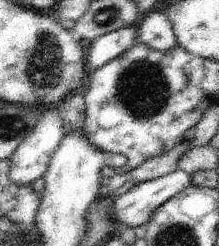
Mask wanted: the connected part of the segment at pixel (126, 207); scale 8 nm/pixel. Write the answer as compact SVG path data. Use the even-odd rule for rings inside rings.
M179 169L176 173L137 185L125 194L119 193L116 201L118 221L130 227L149 224L154 214L164 204L190 187L192 181L194 175Z

